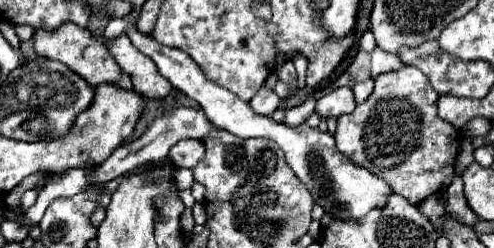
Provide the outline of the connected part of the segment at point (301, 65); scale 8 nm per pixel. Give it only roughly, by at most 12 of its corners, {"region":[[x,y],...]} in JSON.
{"region":[[295,55],[292,62],[297,72],[298,89],[306,86],[307,60]]}

